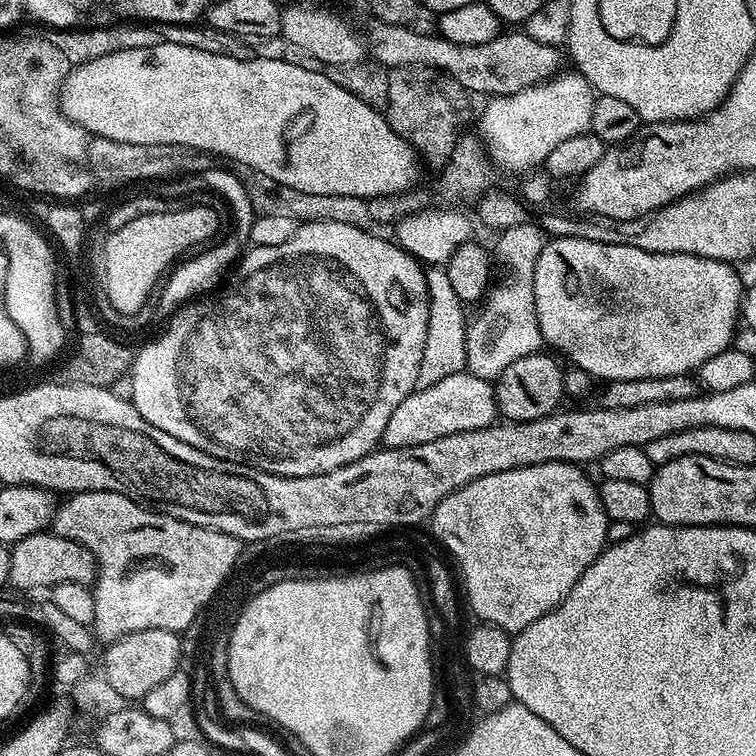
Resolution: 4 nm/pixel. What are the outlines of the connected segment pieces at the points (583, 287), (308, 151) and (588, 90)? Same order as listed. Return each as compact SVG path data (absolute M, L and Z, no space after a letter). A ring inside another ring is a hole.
M558 237L549 239L544 249L538 254L537 264L533 268L534 306L537 308L538 326L541 338L549 349L561 352L575 367L588 373L589 377L609 380L629 380L630 378L666 378L667 376L687 376L695 373L714 354L732 347L732 336L738 327L738 317L742 312L742 287L737 269L727 260L702 258L698 254L658 254L650 250L638 250L638 246L612 245L584 241L576 237Z
M155 44L149 48L131 48L106 54L105 57L94 58L85 64L78 64L68 73L58 93L58 101L64 118L74 121L92 136L113 139L118 143L138 144L181 144L197 148L202 152L210 152L217 158L232 160L233 165L250 166L253 173L274 178L282 186L290 186L290 190L302 190L302 194L330 194L331 196L353 196L370 201L376 196L394 196L404 194L416 180L416 160L418 153L408 141L400 137L390 126L387 115L379 107L372 107L362 98L350 94L338 82L330 82L328 72L303 69L302 66L290 62L268 61L253 58L250 61L239 61L223 54L206 54L206 50L194 50L190 46L174 46L173 44Z
M575 70L561 71L550 80L518 90L509 96L491 97L480 116L480 132L478 131L487 159L497 169L505 168L508 172L527 173L529 170L539 169L547 161L550 150L555 150L560 143L566 142L566 138L574 138L574 134L582 134L591 129L596 97L597 93L586 82L584 75Z

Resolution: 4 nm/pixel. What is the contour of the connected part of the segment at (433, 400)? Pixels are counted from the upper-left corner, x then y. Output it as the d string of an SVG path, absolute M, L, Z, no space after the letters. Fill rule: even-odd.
M467 370L460 371L442 379L434 386L412 392L390 414L390 422L386 422L386 430L382 441L384 448L413 448L426 442L434 442L438 438L446 438L446 434L458 434L466 430L488 428L497 423L496 390L491 380L483 380Z

